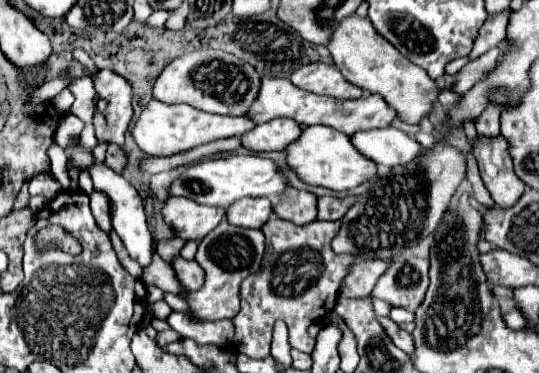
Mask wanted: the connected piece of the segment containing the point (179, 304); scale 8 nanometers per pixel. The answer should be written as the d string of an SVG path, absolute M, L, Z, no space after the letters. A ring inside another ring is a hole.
M166 293L164 295L164 301L172 307L172 311L180 311L180 313L186 313L187 316L193 321L198 321L196 317L191 313L188 303L182 299L182 297L178 297L178 295L172 295L172 293Z

